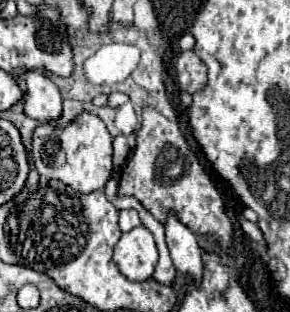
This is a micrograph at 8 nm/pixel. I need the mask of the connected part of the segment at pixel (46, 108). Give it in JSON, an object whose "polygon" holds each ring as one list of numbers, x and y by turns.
{"polygon":[[38,69,24,71,16,77,22,93,24,93,24,113,38,119,50,121,62,115,62,95,58,87]]}

